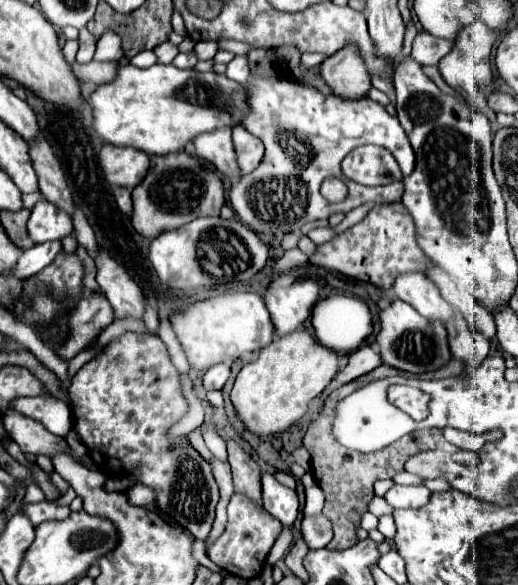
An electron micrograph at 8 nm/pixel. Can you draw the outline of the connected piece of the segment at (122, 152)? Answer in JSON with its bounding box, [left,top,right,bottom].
[99,144,149,188]

